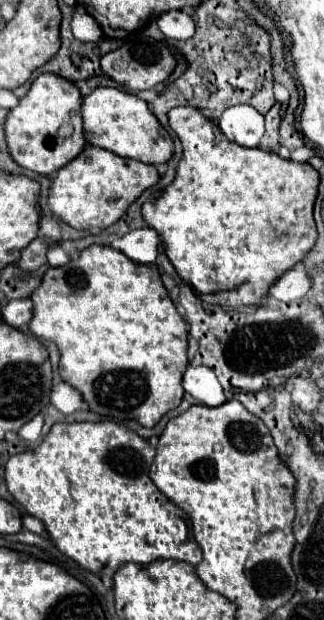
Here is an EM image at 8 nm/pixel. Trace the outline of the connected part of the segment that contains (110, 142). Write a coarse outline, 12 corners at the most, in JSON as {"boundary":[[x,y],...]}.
{"boundary":[[113,87],[81,103],[89,145],[163,165],[169,133],[147,103]]}

